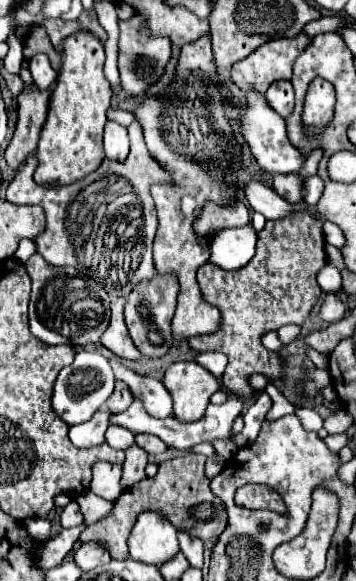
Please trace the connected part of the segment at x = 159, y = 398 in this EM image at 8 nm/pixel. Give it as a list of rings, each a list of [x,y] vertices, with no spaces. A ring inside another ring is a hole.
[[[109,359],[109,363],[117,363],[117,379],[127,383],[135,397],[143,399],[143,405],[149,411],[149,415],[159,417],[159,419],[173,415],[171,395],[159,379],[149,377],[149,375],[137,375],[117,359]]]

